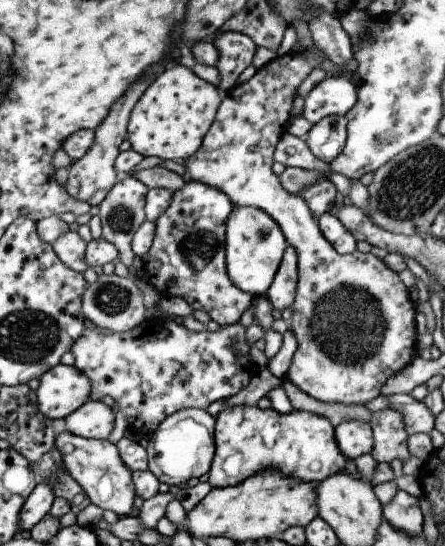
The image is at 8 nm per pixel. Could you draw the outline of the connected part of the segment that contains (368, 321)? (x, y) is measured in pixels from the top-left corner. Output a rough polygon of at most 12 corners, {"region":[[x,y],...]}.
{"region":[[320,54],[222,94],[191,181],[266,212],[296,254],[285,378],[364,405],[418,314],[371,253],[337,254],[270,169]]}

